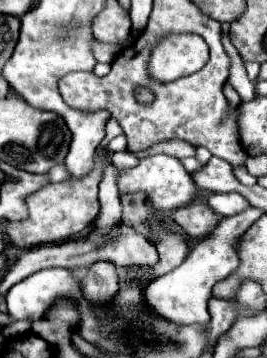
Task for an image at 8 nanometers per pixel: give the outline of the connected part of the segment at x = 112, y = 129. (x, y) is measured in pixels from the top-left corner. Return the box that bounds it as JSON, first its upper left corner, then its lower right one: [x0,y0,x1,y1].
[102,118,122,148]

